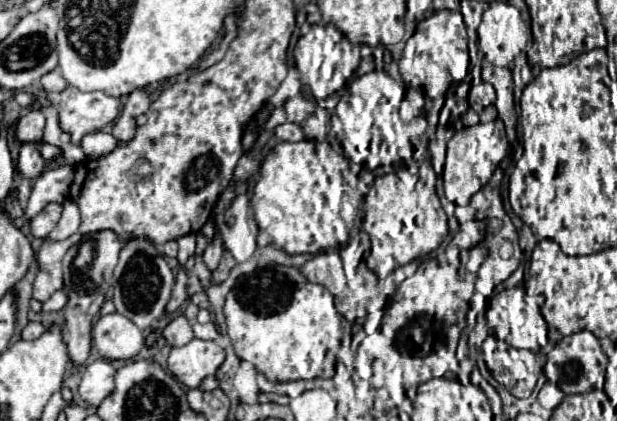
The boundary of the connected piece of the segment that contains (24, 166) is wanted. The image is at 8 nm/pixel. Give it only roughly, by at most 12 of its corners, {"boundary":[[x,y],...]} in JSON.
{"boundary":[[22,143],[16,169],[26,179],[42,173],[38,143]]}

